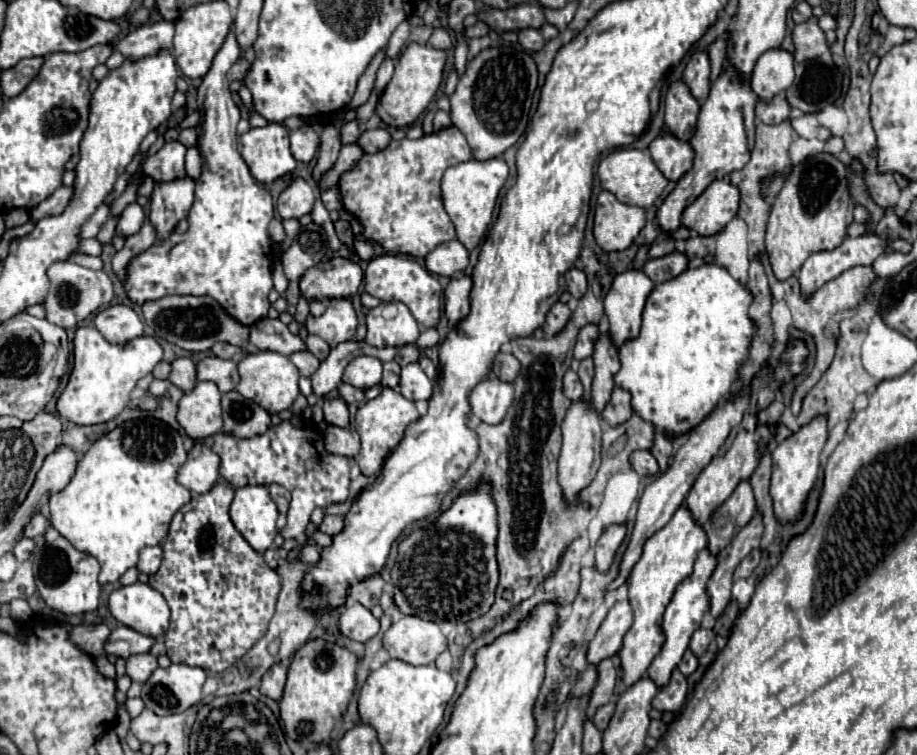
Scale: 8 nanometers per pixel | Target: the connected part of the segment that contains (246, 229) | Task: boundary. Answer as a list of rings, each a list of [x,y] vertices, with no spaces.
[[[230,33],[198,87],[198,111],[202,121],[196,131],[198,151],[202,155],[202,177],[196,181],[194,205],[188,215],[190,227],[182,235],[172,233],[166,241],[154,243],[148,251],[132,259],[124,289],[138,305],[166,295],[208,295],[234,319],[252,325],[266,317],[270,307],[272,243],[268,239],[268,223],[274,215],[274,207],[270,193],[250,175],[236,147],[240,109],[232,99],[226,71],[240,55],[242,51],[236,37]]]

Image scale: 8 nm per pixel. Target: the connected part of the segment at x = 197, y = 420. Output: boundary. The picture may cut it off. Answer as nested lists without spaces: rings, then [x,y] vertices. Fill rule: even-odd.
[[[198,381],[190,393],[184,393],[178,405],[178,423],[192,439],[204,439],[220,431],[222,409],[216,383]]]

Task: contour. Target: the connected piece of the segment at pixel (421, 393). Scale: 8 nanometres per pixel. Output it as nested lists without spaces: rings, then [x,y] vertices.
[[[410,363],[408,367],[402,369],[400,393],[410,401],[428,399],[432,395],[432,381],[426,377],[418,363]]]

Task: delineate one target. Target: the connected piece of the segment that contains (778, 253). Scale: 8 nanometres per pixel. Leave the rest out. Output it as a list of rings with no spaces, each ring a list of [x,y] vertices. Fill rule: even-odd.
[[[818,153],[788,171],[766,229],[766,253],[778,281],[786,281],[800,271],[812,253],[836,249],[846,239],[850,219],[846,175],[846,165],[830,153]]]

